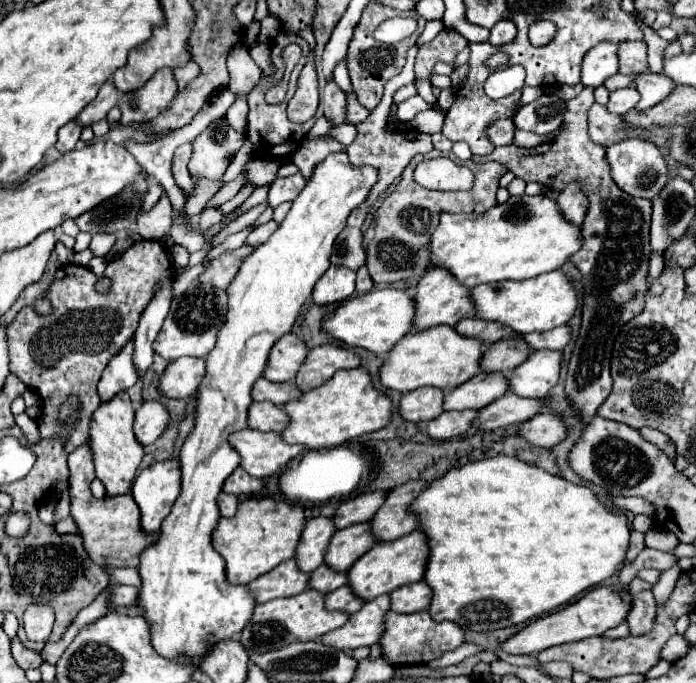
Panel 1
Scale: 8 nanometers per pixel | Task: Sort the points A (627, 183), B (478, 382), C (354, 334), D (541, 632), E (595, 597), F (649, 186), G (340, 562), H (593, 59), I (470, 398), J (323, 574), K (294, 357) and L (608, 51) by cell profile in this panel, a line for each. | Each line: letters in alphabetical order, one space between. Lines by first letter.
A F
B I
C
D E
G
H L
J
K

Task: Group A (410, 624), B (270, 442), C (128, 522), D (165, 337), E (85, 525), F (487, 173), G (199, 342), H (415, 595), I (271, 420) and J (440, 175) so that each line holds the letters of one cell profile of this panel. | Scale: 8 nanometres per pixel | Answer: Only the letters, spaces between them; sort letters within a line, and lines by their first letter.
A
B
C E
D G
F
H
I
J

